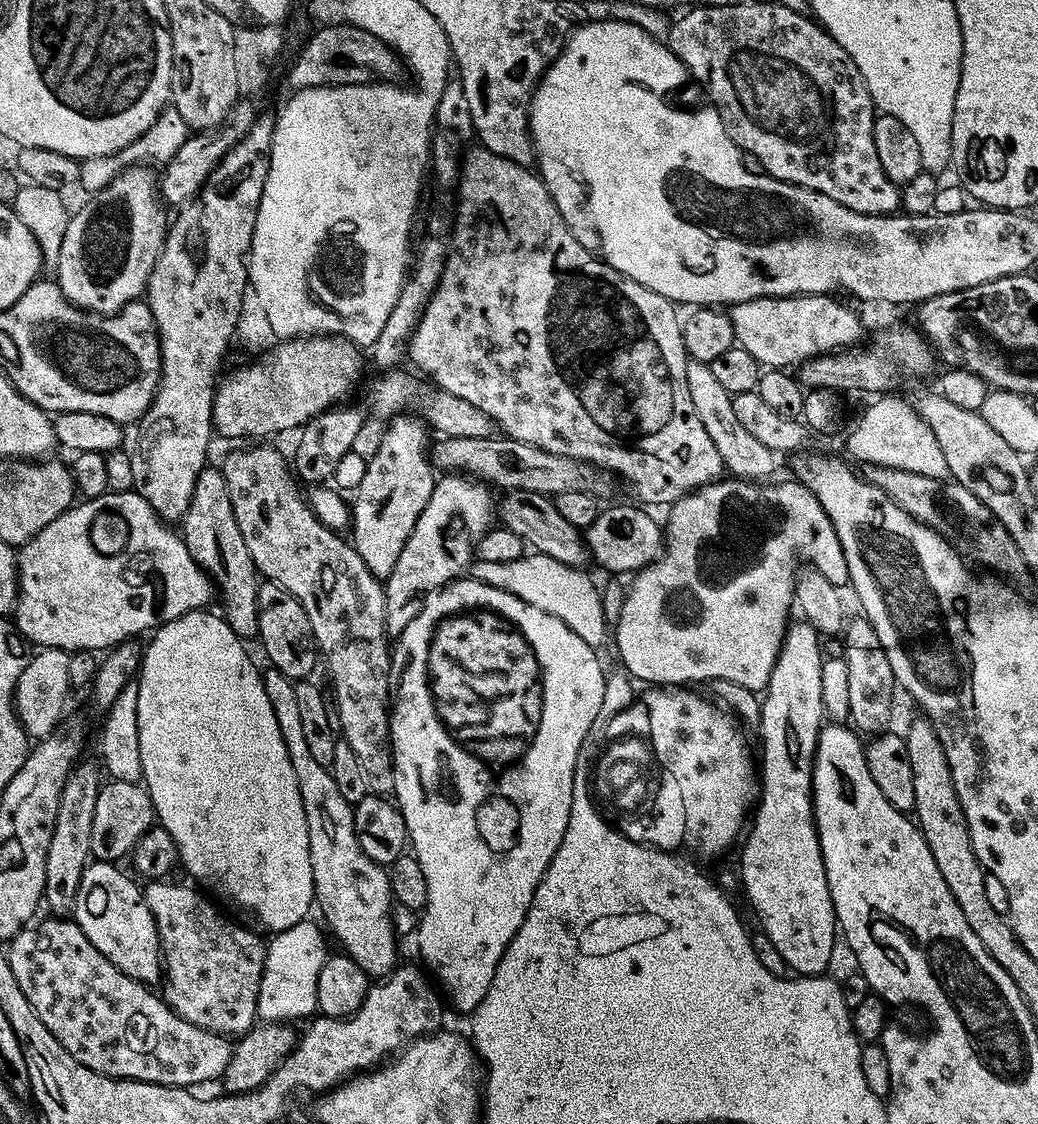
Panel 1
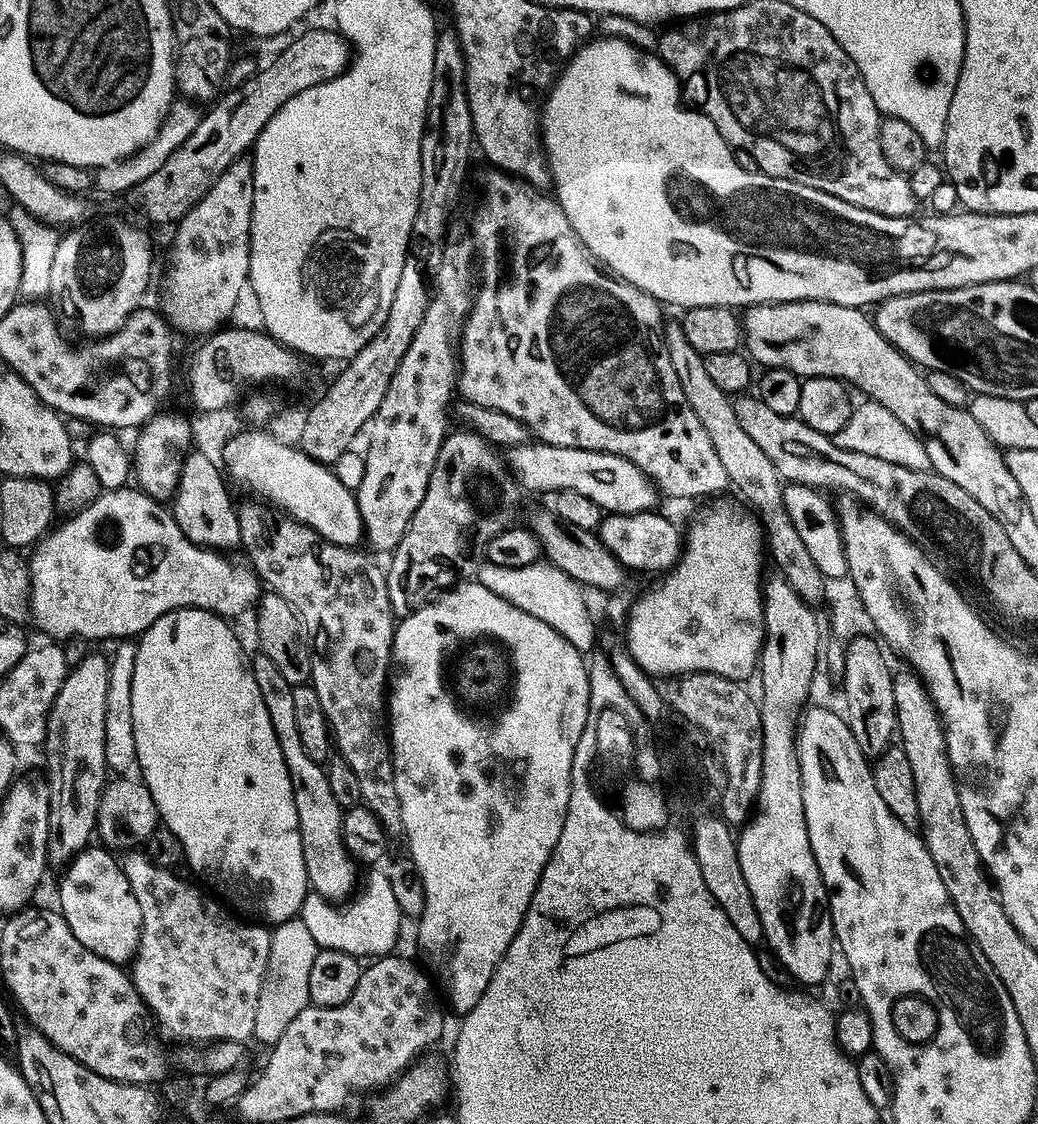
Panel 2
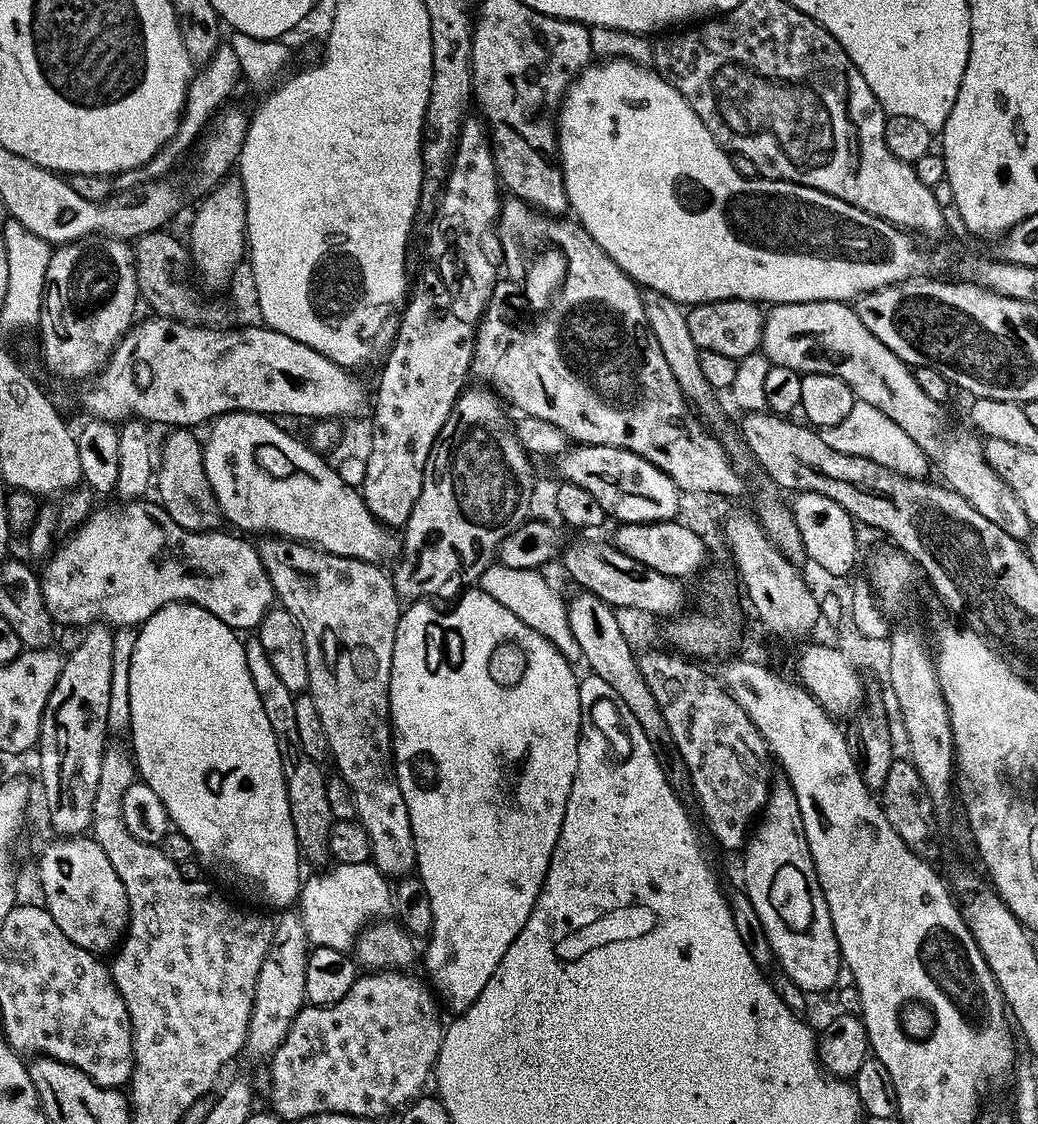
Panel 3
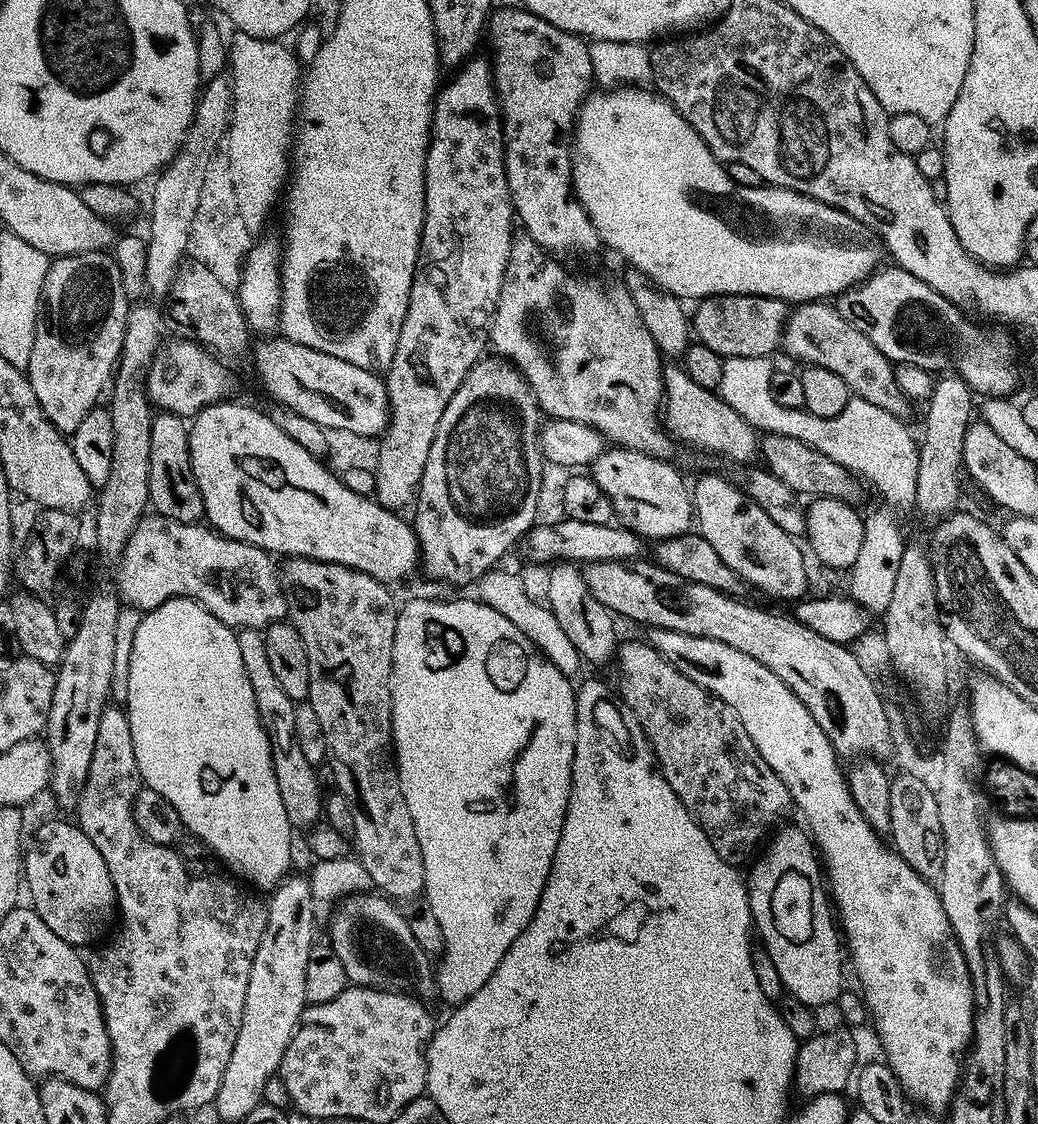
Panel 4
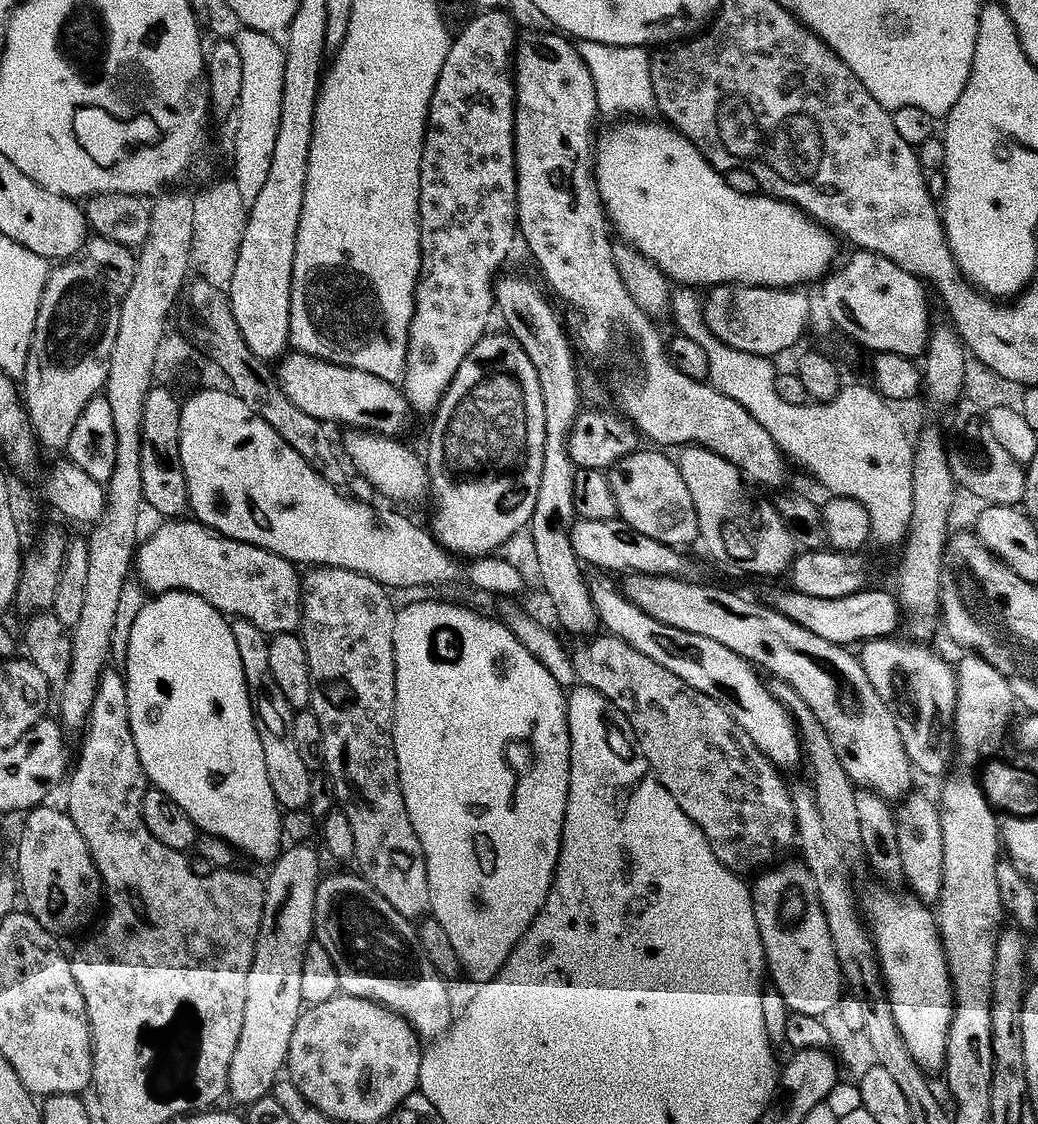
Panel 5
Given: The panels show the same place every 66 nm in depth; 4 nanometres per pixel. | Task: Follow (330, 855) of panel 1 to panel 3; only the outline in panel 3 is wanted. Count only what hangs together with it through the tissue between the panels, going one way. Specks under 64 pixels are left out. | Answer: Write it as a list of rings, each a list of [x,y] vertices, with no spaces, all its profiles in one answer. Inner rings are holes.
[[[258,638],[249,639],[244,646],[246,654],[246,670],[250,670],[250,678],[254,678],[254,690],[262,698],[262,710],[266,710],[266,718],[270,721],[270,730],[274,730],[274,738],[278,742],[278,750],[282,754],[282,770],[286,778],[286,794],[290,798],[290,818],[294,818],[294,834],[300,843],[300,851],[316,864],[329,863],[328,835],[332,829],[332,811],[326,798],[326,772],[321,765],[311,760],[302,750],[302,742],[298,742],[298,725],[294,718],[294,702],[296,696],[286,690],[282,678],[278,678],[274,666],[270,666],[270,658],[266,658],[266,650],[262,650],[262,642]]]

